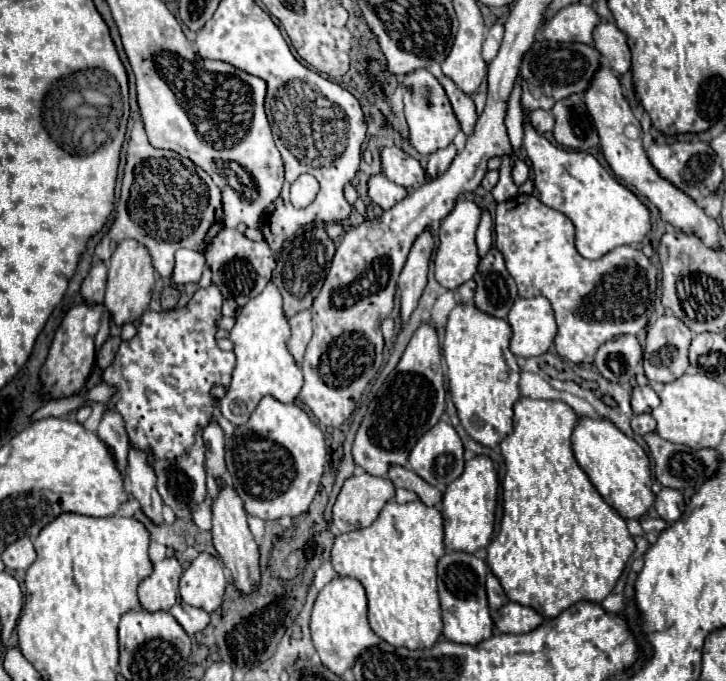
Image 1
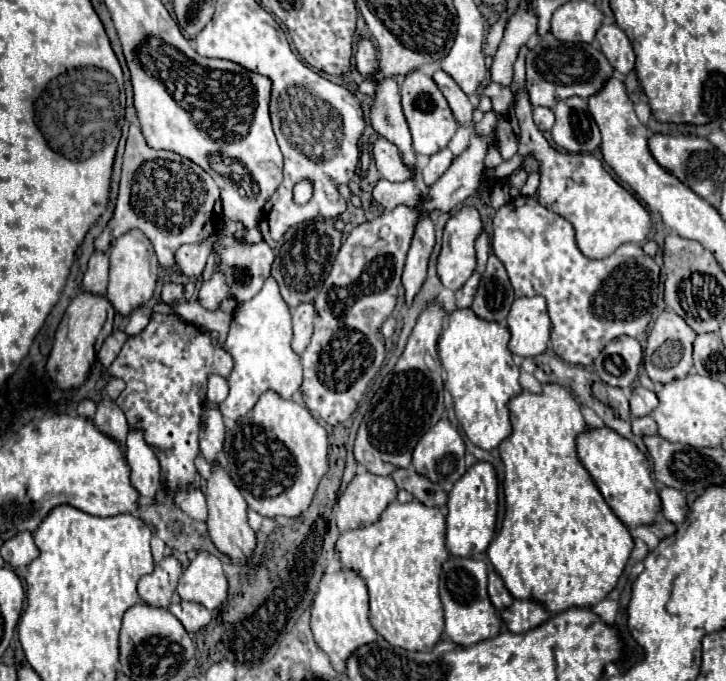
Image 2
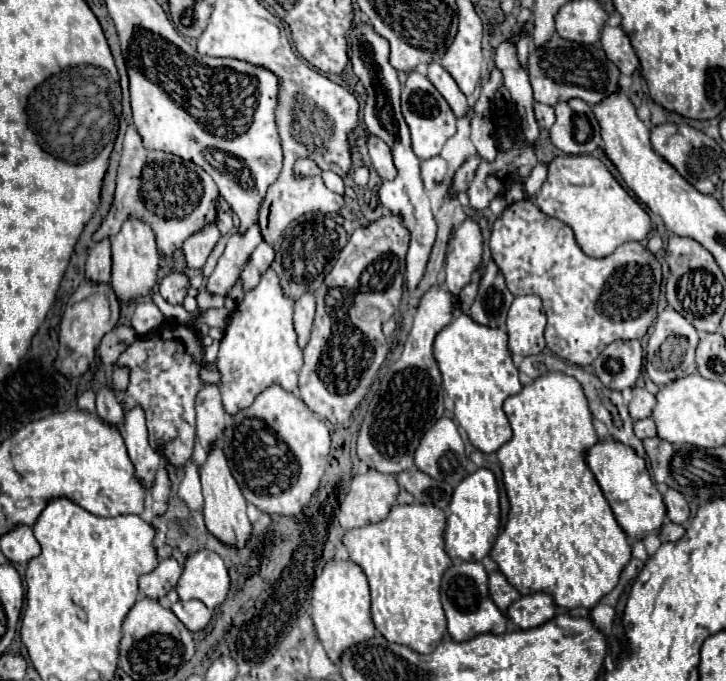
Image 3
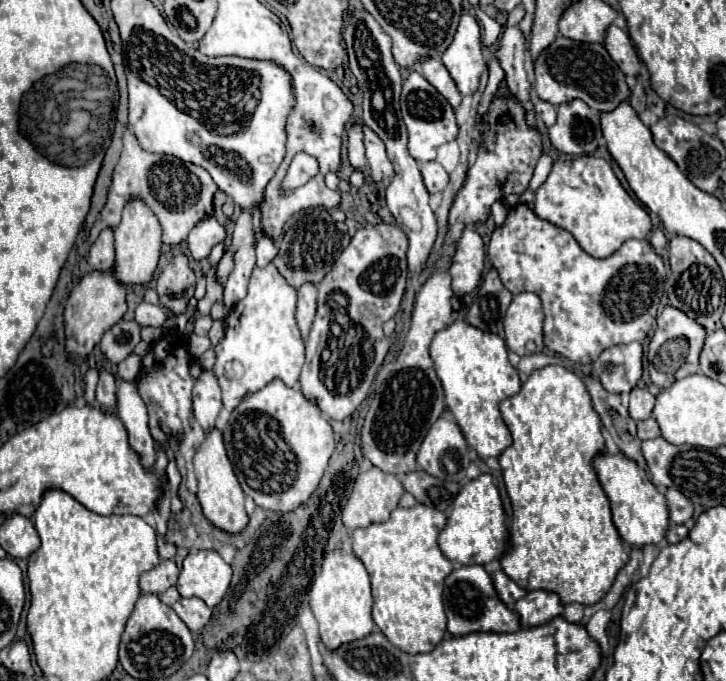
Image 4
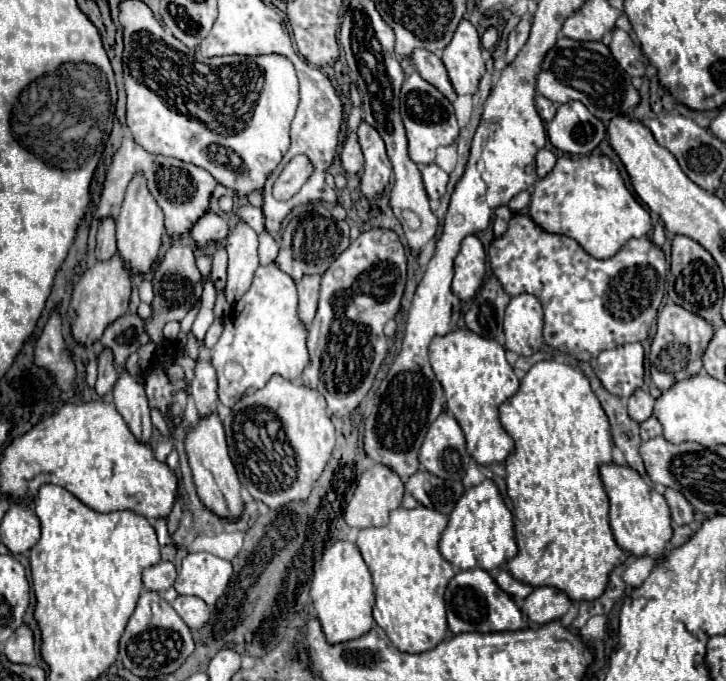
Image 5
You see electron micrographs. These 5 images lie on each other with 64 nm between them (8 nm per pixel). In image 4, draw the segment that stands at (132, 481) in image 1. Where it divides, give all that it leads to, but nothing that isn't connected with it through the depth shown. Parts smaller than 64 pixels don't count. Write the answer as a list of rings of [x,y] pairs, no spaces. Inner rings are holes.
[[[122,380],[118,384],[116,392],[116,408],[118,416],[124,422],[128,436],[130,436],[130,446],[142,456],[144,466],[154,466],[156,454],[154,454],[154,438],[148,428],[148,412],[142,396],[138,394],[136,382],[126,382]]]

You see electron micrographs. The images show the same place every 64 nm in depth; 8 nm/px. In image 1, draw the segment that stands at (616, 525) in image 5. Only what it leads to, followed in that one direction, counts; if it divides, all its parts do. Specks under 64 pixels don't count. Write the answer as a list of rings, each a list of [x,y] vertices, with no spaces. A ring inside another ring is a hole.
[[[580,418],[580,424],[572,434],[572,448],[578,464],[588,474],[596,490],[622,518],[638,520],[648,514],[648,510],[654,506],[654,494],[650,490],[650,462],[640,444],[622,434],[608,420]]]

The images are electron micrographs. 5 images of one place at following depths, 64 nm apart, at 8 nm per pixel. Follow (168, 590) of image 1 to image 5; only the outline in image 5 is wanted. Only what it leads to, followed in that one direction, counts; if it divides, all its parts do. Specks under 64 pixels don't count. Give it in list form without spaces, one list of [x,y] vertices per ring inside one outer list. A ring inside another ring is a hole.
[[[158,562],[158,564],[144,570],[142,580],[144,580],[146,590],[154,590],[154,592],[162,594],[174,584],[176,576],[178,576],[178,572],[172,562]]]

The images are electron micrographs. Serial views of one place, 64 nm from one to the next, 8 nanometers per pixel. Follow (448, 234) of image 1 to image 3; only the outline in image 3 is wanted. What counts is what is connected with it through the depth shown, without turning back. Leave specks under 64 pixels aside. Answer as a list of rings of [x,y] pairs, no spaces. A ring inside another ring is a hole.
[[[466,218],[454,232],[452,252],[446,258],[446,288],[456,296],[470,284],[474,270],[482,266],[482,234],[476,222]]]

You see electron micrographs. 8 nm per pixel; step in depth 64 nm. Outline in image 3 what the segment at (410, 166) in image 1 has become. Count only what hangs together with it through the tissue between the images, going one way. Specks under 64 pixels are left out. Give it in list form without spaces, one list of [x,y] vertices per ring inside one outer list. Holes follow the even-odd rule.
[[[368,134],[368,154],[372,160],[372,168],[378,172],[382,180],[392,180],[396,176],[396,166],[392,162],[392,152],[378,136]]]

